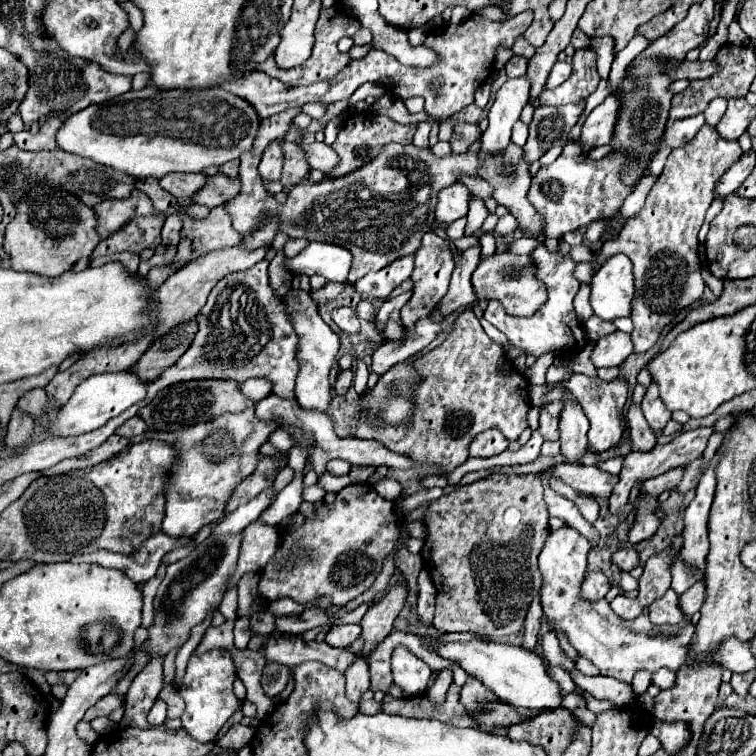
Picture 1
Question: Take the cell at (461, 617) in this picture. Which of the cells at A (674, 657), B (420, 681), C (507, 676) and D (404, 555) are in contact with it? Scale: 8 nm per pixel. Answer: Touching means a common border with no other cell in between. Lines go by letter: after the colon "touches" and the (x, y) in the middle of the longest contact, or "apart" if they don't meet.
A: touches (537, 562)
B: apart
C: touches (490, 639)
D: touches (423, 560)

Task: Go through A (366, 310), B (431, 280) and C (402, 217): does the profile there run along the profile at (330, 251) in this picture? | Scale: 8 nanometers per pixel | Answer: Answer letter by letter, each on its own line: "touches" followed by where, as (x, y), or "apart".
A: apart
B: apart
C: touches (341, 247)

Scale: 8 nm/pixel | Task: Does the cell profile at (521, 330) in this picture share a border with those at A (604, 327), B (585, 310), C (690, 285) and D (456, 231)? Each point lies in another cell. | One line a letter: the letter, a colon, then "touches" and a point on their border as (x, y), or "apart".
A: touches (585, 333)
B: touches (573, 307)
C: touches (572, 258)
D: apart

